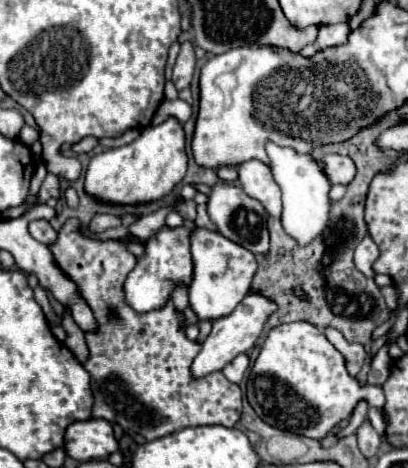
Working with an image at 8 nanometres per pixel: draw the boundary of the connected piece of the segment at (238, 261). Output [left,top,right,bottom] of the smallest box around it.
[189,228,257,322]

